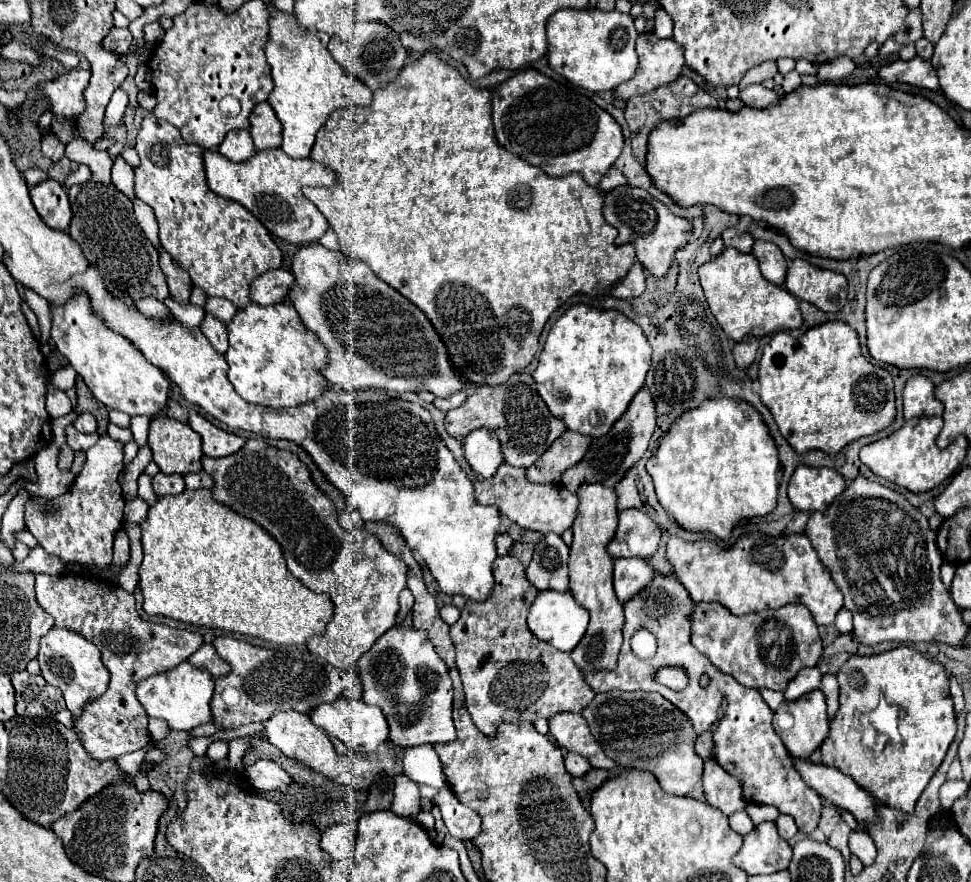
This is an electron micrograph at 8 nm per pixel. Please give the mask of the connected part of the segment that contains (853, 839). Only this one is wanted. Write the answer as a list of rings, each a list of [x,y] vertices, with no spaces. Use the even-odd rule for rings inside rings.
[[[855,830],[849,836],[849,850],[863,862],[863,866],[873,864],[877,852],[875,852],[875,844],[871,840],[871,836],[865,830]]]

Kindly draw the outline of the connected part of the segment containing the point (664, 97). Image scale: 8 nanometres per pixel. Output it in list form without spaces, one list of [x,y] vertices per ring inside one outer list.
[[[677,78],[675,82],[661,86],[649,94],[643,96],[633,96],[627,100],[627,108],[625,108],[625,120],[629,124],[631,130],[631,146],[633,146],[633,156],[635,160],[639,160],[639,164],[645,166],[645,154],[647,154],[647,140],[649,134],[655,130],[657,124],[671,120],[671,118],[679,118],[679,116],[689,116],[699,108],[715,108],[717,100],[711,98],[707,92],[703,92],[695,82],[691,82],[689,78]]]

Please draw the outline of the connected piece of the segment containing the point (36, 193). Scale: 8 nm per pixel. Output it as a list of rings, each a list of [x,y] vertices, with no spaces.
[[[51,178],[43,180],[31,188],[31,200],[47,226],[53,230],[67,230],[67,224],[71,222],[71,204],[67,190],[59,182]]]

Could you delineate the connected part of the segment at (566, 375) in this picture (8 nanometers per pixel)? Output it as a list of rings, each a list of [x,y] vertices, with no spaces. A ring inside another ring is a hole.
[[[575,304],[553,324],[533,378],[537,392],[553,416],[561,418],[569,430],[597,438],[607,434],[615,420],[627,410],[631,398],[643,386],[649,366],[651,346],[639,324],[617,310],[601,310],[587,304]]]

